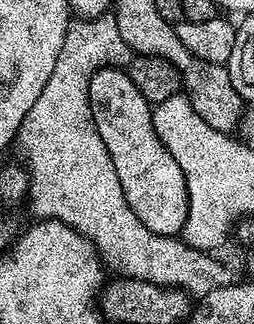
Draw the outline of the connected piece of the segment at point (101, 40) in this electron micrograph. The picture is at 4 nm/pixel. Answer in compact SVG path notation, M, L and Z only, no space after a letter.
M114 17L79 18L72 21L61 48L61 56L57 56L53 76L49 76L45 89L41 91L41 96L37 96L33 108L29 108L29 116L25 116L19 129L17 147L23 153L21 158L30 174L29 204L31 202L31 210L36 214L36 219L52 218L61 224L69 224L77 232L84 234L97 248L104 267L112 275L147 280L149 284L176 286L190 294L192 299L198 300L217 288L234 286L237 281L234 268L222 266L215 259L218 257L214 253L186 246L182 237L157 236L157 232L149 232L149 228L145 228L145 224L141 224L141 220L133 216L133 208L129 208L125 192L121 192L121 180L117 180L113 160L105 149L105 143L101 141L97 124L93 124L89 82L102 66L126 68L130 66L132 57L133 52L129 44L125 44Z

